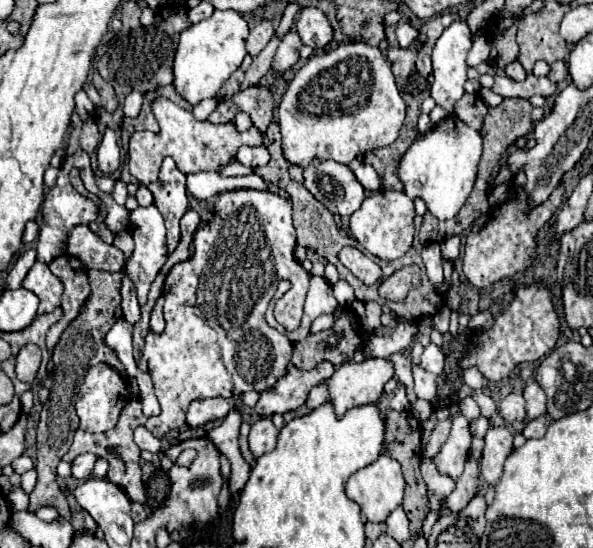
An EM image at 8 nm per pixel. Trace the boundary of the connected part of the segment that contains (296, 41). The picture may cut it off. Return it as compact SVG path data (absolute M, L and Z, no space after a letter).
M292 28L278 44L276 56L272 60L272 72L282 78L290 68L294 68L294 64L300 60L300 36L298 32Z

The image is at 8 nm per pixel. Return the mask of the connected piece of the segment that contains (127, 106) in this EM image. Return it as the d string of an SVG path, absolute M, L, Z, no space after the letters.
M130 92L130 94L126 96L126 102L124 102L124 116L136 118L136 116L140 114L142 100L144 100L144 96L142 96L140 92Z

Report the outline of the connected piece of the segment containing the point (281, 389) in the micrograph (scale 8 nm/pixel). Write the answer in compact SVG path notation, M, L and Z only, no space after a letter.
M320 362L312 370L300 370L294 364L290 364L288 374L276 386L260 394L260 400L256 402L254 410L260 416L286 414L298 410L306 402L310 390L328 380L332 374L334 366L330 362Z

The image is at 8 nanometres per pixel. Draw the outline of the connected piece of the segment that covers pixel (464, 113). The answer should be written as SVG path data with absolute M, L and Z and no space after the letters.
M464 94L458 102L456 102L456 108L454 108L454 114L466 122L468 126L480 130L482 128L482 120L488 112L488 106L484 104L482 96L480 94Z

